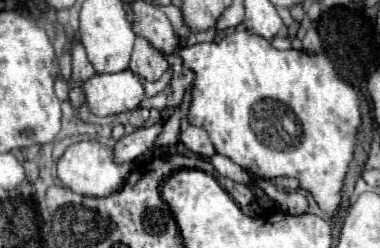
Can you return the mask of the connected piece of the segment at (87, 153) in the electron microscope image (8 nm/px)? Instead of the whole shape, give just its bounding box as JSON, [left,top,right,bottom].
[57,141,133,199]

